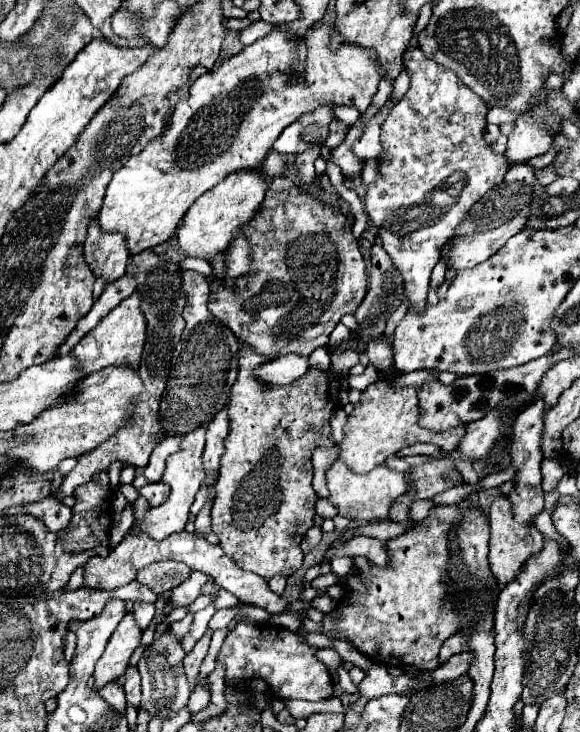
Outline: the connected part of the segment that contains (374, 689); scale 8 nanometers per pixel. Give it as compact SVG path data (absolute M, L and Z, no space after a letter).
M375 663L369 671L367 677L361 681L359 685L359 693L367 699L375 699L381 695L389 695L389 693L401 693L405 689L415 687L419 681L417 679L409 679L407 675L389 675L387 669L379 663Z

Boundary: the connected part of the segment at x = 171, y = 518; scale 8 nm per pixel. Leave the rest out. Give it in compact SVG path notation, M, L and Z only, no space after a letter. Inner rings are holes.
M199 427L193 433L189 433L189 435L183 437L181 447L179 447L177 453L173 453L173 455L167 457L165 475L163 475L161 481L167 483L167 485L171 485L171 495L159 507L149 507L147 509L147 517L143 517L143 525L139 525L139 529L143 529L143 533L147 533L149 537L153 537L155 541L163 541L171 533L179 533L179 531L185 529L185 523L187 523L189 509L193 505L195 493L203 485L203 463L201 463L203 447L205 447L205 427Z

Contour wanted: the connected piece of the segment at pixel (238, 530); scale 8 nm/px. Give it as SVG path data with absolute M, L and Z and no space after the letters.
M241 343L241 353L239 353L239 375L237 375L237 381L235 385L231 387L231 397L229 397L229 417L231 417L231 431L229 431L229 437L225 439L225 455L221 457L221 475L215 483L215 491L217 491L217 497L215 497L215 503L213 503L213 509L211 509L211 519L213 519L213 533L219 537L219 547L241 567L241 569L247 569L251 573L257 573L259 577L263 577L265 581L269 581L271 577L275 575L287 575L291 577L293 573L297 573L303 565L303 551L299 549L301 545L301 539L303 535L307 533L309 527L313 527L313 515L315 515L315 503L317 503L317 495L311 487L311 479L313 479L313 465L311 465L311 453L315 447L333 447L335 443L331 441L331 427L329 427L329 419L331 419L331 413L335 411L337 403L339 403L339 391L341 391L341 381L339 381L339 375L335 375L333 371L307 371L299 381L291 383L291 385L273 385L269 391L263 391L263 381L255 379L255 369L259 369L263 365L263 357L257 355L251 347L243 345Z

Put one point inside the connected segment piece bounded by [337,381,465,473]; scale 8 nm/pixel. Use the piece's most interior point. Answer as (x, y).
(385, 420)

